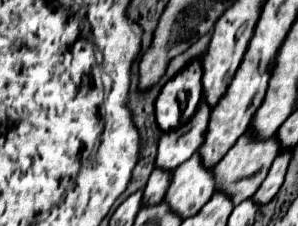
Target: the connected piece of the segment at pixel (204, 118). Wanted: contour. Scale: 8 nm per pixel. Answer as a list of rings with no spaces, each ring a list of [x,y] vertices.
[[[206,100],[200,102],[196,114],[180,128],[168,130],[160,138],[156,166],[164,170],[174,170],[182,162],[186,162],[198,148],[202,146],[206,132],[208,132],[208,120],[210,120],[210,106]]]

